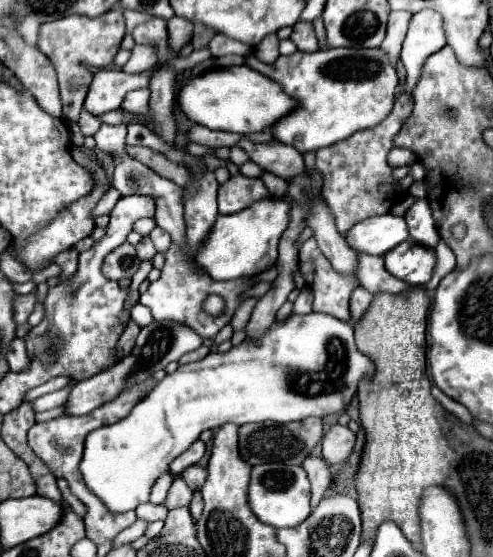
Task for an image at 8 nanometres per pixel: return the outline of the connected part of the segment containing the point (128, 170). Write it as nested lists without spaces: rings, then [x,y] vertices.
[[[114,161],[114,179],[112,179],[112,187],[116,187],[120,191],[120,195],[132,195],[132,193],[142,193],[142,195],[152,195],[156,199],[156,223],[158,227],[162,227],[164,231],[170,233],[172,243],[176,243],[178,247],[186,249],[186,223],[184,223],[184,191],[182,187],[178,187],[176,183],[172,183],[170,179],[160,177],[158,173],[154,173],[150,167],[142,165],[140,161]]]

